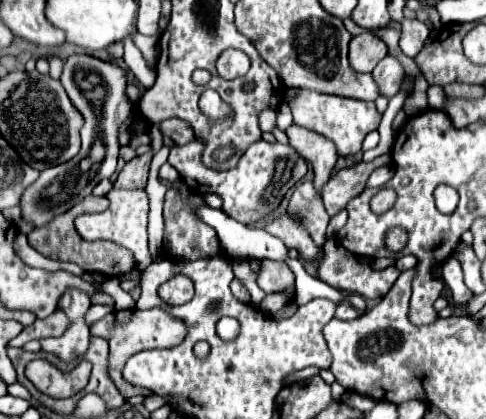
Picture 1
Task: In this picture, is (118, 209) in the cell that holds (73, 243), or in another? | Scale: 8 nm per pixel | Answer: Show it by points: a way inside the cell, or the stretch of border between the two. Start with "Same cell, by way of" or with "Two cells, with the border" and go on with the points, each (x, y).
Two cells, with the border (106, 196), (109, 205), (105, 211), (80, 215), (74, 223), (78, 235), (86, 241), (109, 241)

